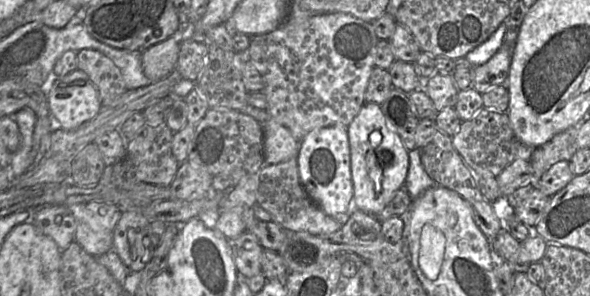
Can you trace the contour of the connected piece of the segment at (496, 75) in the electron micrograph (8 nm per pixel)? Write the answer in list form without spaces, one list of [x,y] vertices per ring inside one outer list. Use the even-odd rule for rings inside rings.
[[[503,43],[489,61],[481,66],[474,67],[472,69],[472,88],[483,94],[493,87],[506,85],[513,53],[514,46]]]

